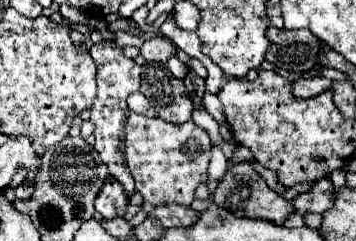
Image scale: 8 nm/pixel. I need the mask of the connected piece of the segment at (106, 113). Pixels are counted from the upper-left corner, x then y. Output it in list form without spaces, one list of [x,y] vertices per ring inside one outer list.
[[[102,42],[102,44],[94,44],[90,48],[90,56],[96,64],[96,82],[98,82],[98,94],[96,94],[96,100],[90,108],[92,116],[90,120],[94,122],[94,136],[96,136],[96,152],[100,154],[102,162],[106,162],[110,174],[120,180],[120,184],[124,186],[126,194],[132,196],[134,192],[134,178],[124,162],[124,134],[126,134],[126,118],[130,116],[130,110],[126,106],[126,98],[136,92],[140,88],[140,66],[126,58],[122,54],[120,48],[114,46],[114,42]]]

